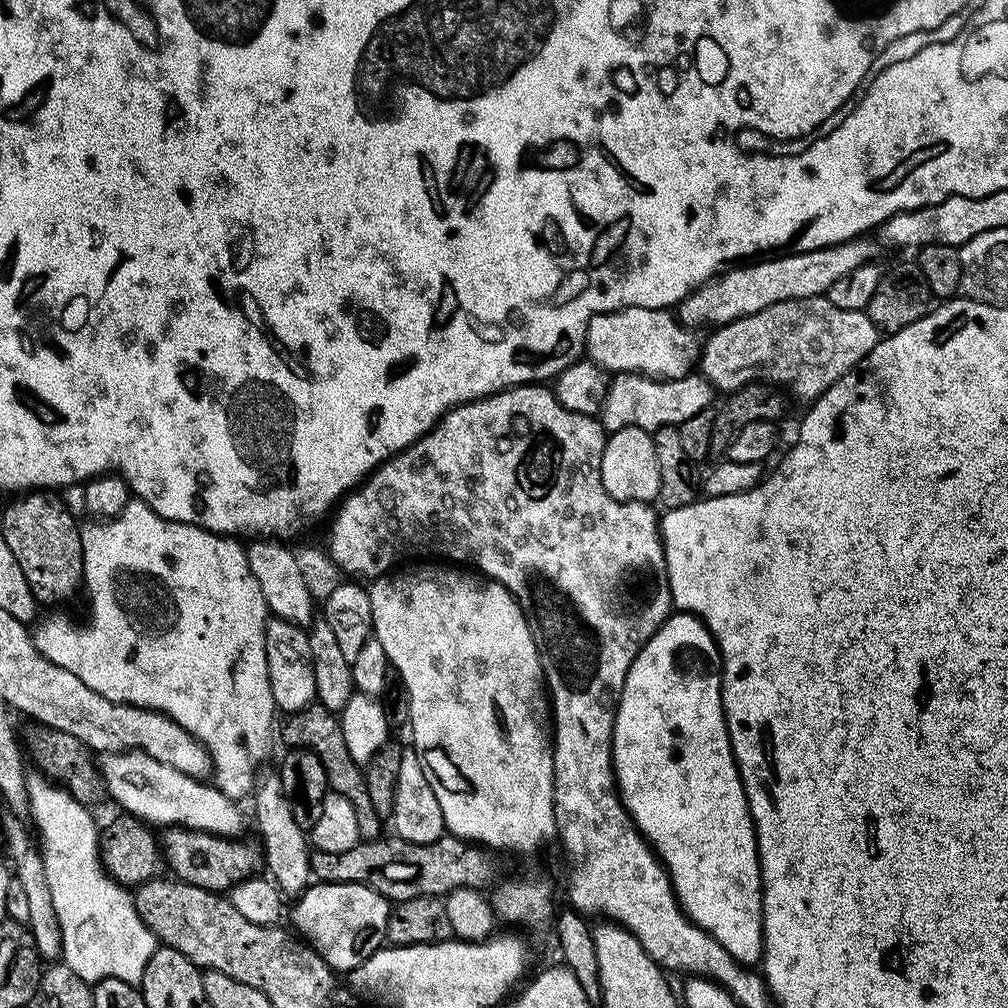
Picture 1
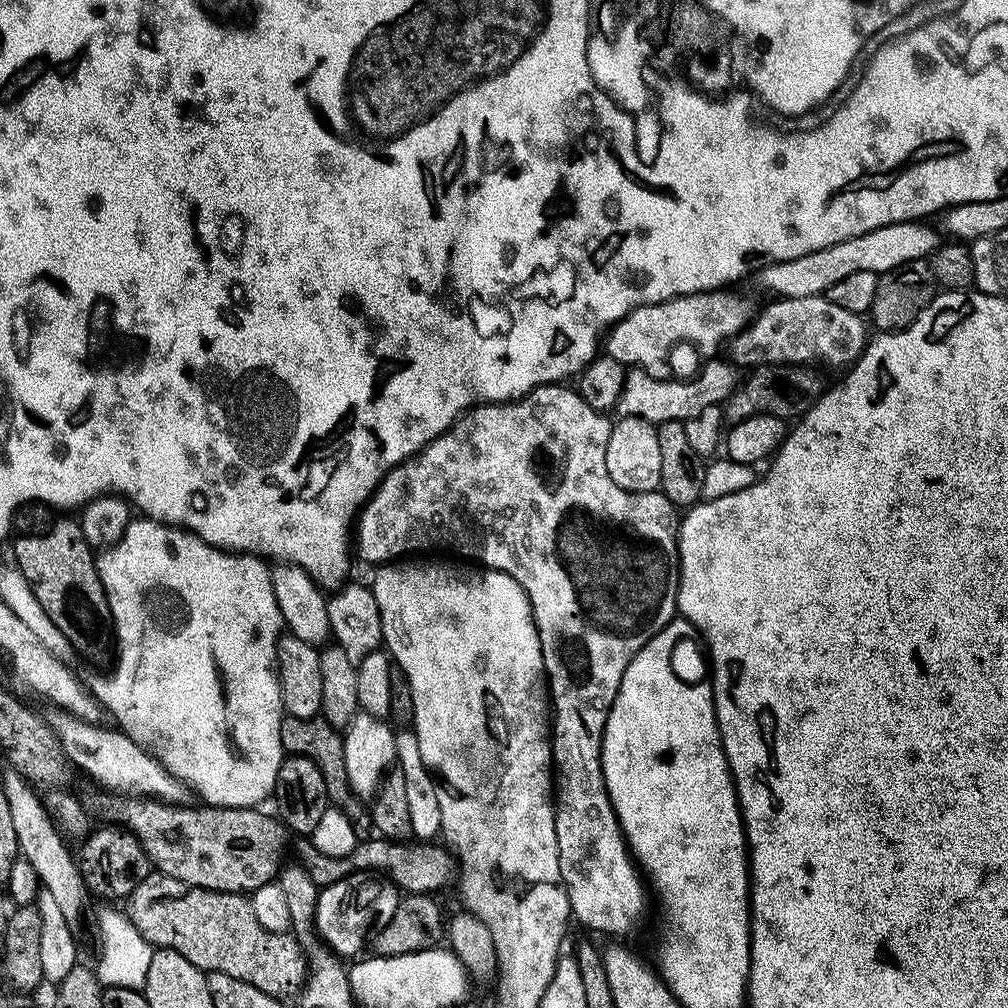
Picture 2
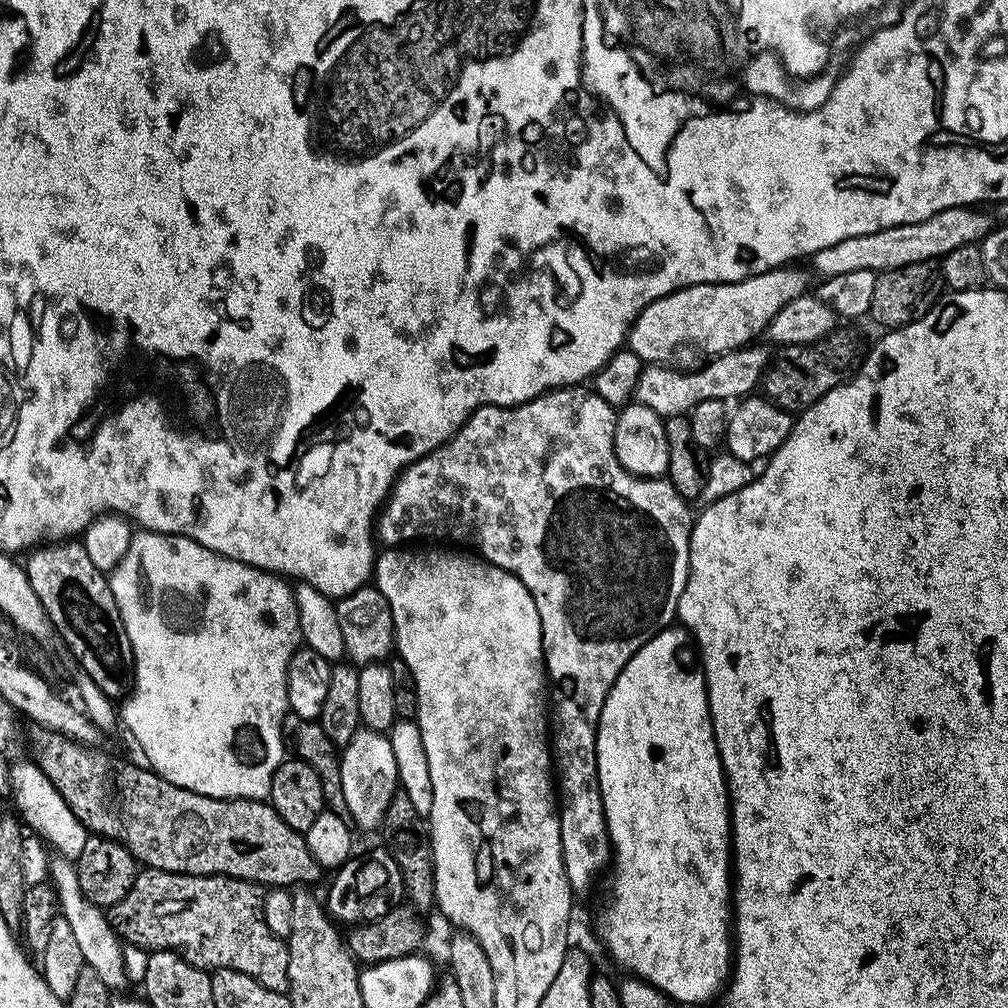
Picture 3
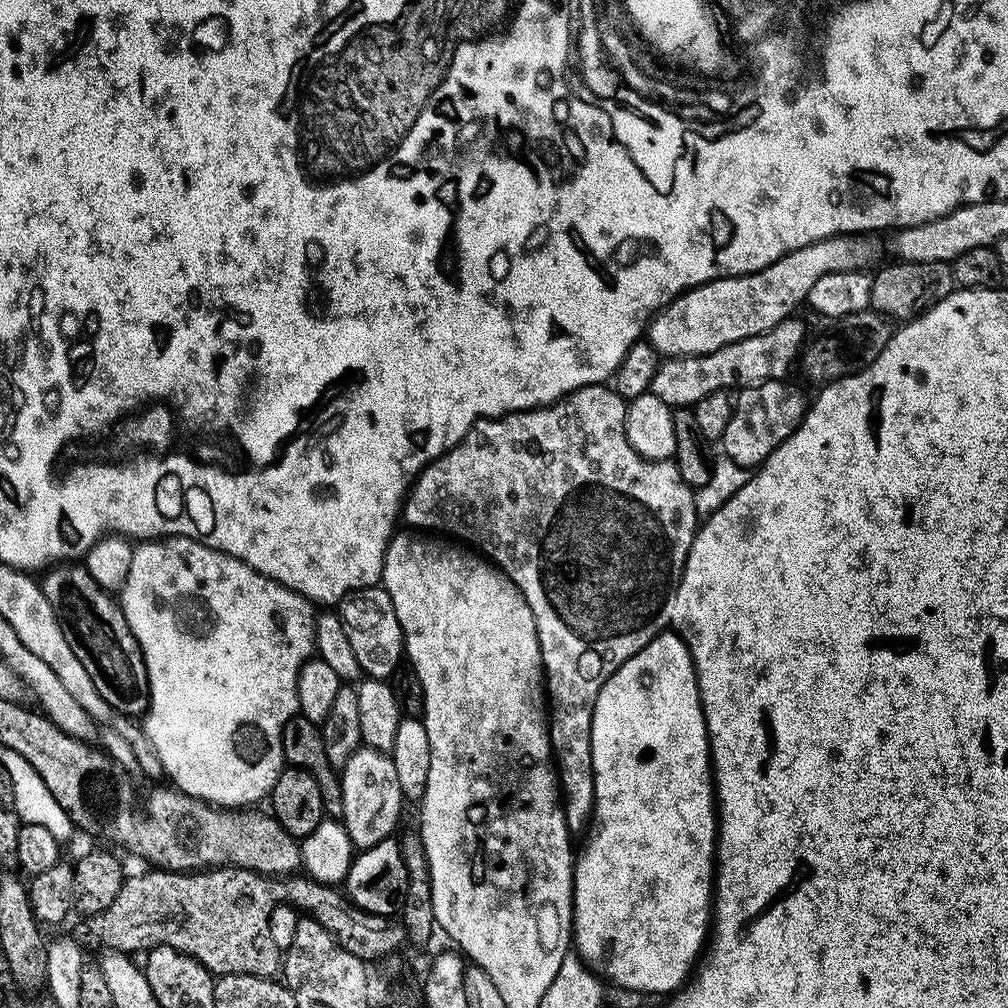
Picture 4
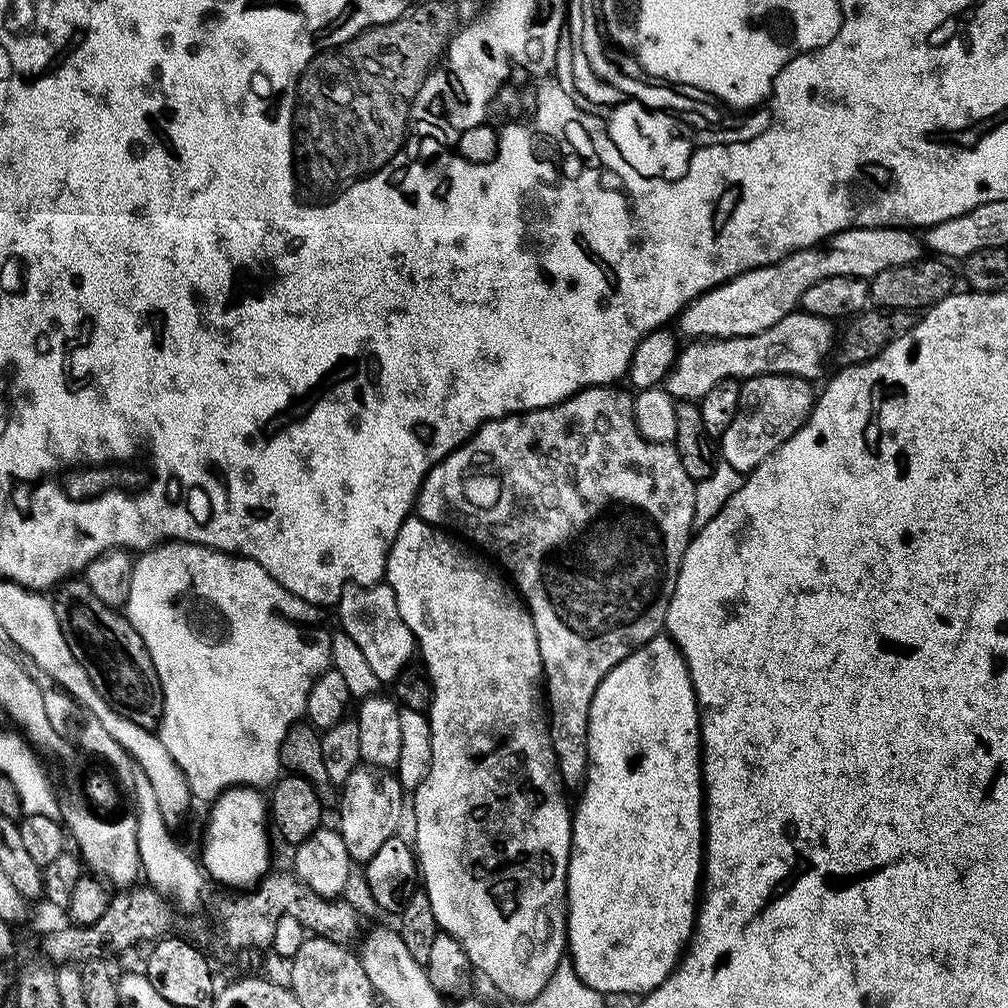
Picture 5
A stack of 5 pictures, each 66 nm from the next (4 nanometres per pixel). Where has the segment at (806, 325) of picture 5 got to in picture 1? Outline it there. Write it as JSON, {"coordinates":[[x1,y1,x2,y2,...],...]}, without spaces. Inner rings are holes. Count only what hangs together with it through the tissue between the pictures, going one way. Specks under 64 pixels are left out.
{"coordinates":[[621,372,611,377,598,419,608,434,626,426,638,426,653,433,667,424,678,426,686,422,686,418,694,418,694,414,712,408,712,396,714,397,712,385,699,374,689,374,680,380,657,380,638,372]]}

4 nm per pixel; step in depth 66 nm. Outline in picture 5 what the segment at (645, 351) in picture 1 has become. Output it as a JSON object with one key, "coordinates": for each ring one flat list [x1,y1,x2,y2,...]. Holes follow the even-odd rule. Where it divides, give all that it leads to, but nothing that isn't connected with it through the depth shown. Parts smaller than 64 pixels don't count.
{"coordinates":[[851,228,828,237,824,243,813,248,791,252,773,264,751,268,749,272,734,276,717,288,702,293,680,313,679,335,718,340,731,336,753,336,774,326,774,322,782,322,786,314,797,311,802,294,810,290,814,282,822,282,822,278,871,278,887,268,906,266,921,259,921,256,922,240,915,231,907,228]]}

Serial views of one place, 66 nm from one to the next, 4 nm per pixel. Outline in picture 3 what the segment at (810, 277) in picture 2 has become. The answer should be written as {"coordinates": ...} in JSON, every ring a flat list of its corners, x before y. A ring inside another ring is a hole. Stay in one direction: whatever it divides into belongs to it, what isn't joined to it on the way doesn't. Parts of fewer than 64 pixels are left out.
{"coordinates":[[972,206,951,208,942,210,922,222,846,238,834,246,826,246,826,250,818,250,815,256,811,257,810,264,817,272,817,277,827,278,838,274,850,274,854,270,870,270,879,274,902,266,910,266,914,262,936,262,946,254,950,254,950,250,958,250,958,246,983,241,992,231,994,221,980,211,984,210,977,210]]}

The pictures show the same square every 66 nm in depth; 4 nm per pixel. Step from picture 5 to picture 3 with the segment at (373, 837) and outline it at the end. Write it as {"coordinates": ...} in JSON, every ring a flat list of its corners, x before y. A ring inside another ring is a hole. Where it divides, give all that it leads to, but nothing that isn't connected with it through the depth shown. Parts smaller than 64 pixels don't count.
{"coordinates":[[360,727,350,742,340,752,342,770,342,794,346,794,346,806,351,823,357,829,379,829,384,822,386,808,398,790,398,762,394,762,394,750,387,735]]}

